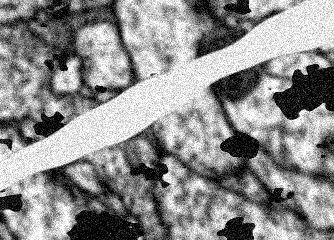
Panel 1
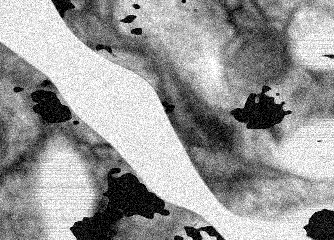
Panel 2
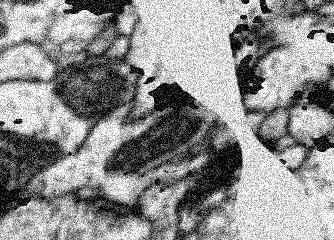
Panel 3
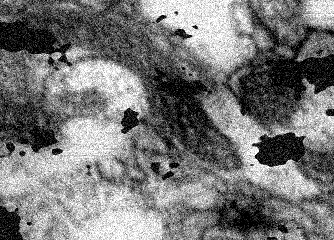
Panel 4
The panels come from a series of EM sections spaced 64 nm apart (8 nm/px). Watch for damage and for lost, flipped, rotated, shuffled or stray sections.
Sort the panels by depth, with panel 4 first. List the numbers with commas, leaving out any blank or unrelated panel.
4, 3, 2, 1

